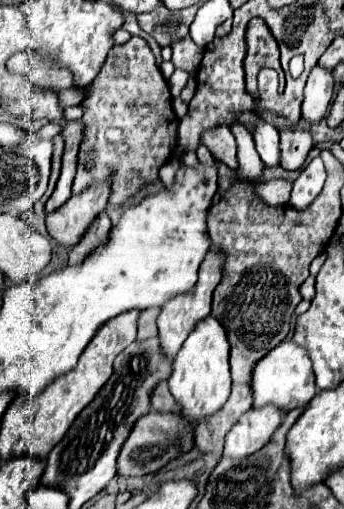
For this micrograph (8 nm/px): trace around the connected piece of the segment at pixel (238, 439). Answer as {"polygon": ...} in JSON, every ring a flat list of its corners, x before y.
{"polygon":[[250,408,236,420,226,436,224,456,244,458,264,448,282,422,280,408]]}

